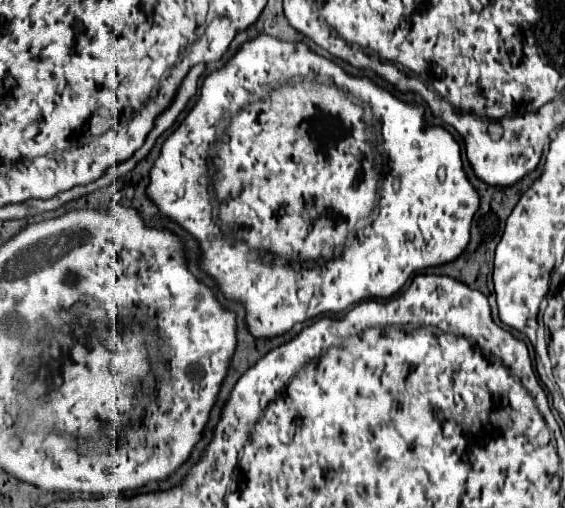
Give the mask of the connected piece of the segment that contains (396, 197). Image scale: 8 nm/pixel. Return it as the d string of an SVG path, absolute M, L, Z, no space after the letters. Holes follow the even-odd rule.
M263 34L263 36L257 36L257 38L253 38L253 40L249 40L249 42L245 42L243 46L241 46L241 50L229 60L229 64L225 66L225 68L221 68L221 70L217 70L217 72L213 72L213 74L209 74L209 76L205 76L205 80L203 80L203 84L201 84L201 98L199 98L199 102L193 106L193 110L187 114L187 118L181 122L181 126L165 140L165 144L163 144L163 150L161 150L161 156L159 156L159 160L155 162L155 166L153 166L153 170L151 170L151 184L149 184L149 188L147 188L147 196L159 206L159 212L163 214L163 216L167 216L167 218L171 218L171 220L175 220L175 222L179 222L193 238L197 238L199 240L199 244L201 244L201 250L203 250L203 270L209 274L209 276L213 276L215 280L217 280L217 284L219 284L219 288L225 292L225 296L229 296L229 298L235 298L235 300L239 300L239 302L243 302L245 304L245 308L247 308L247 326L249 326L249 332L255 336L255 338L271 338L271 336L279 336L279 334L285 334L287 330L291 330L293 328L293 324L299 324L299 322L307 322L307 320L311 320L311 318L315 318L315 316L319 316L319 314L327 314L327 312L343 312L343 310L347 310L347 308L351 308L353 304L359 304L361 300L365 300L365 298L389 298L389 296L393 296L393 294L397 294L401 288L403 288L403 284L407 282L407 278L415 272L415 270L423 270L423 268L427 268L427 266L437 266L437 264L445 264L445 262L451 262L451 260L455 260L463 250L465 250L465 246L467 246L467 242L469 242L469 228L471 228L471 220L473 220L473 214L477 212L477 208L479 208L479 196L477 196L477 192L473 190L473 186L469 184L469 180L467 180L467 176L465 176L465 172L463 172L463 164L461 164L461 150L459 150L459 144L457 144L457 140L445 130L445 128L441 128L441 126L427 126L425 124L425 120L423 120L423 108L421 106L417 106L417 104L407 104L407 102L401 102L401 100L397 100L391 92L387 92L387 90L383 90L383 88L377 88L377 86L373 86L367 78L353 78L353 76L349 76L349 74L345 74L335 62L331 62L331 60L327 60L327 58L323 58L323 56L317 56L317 54L313 54L305 44L301 44L301 42L281 42L281 40L277 40L277 38L273 38L273 36L267 36L267 34ZM309 72L313 72L319 80L325 80L325 82L319 82L319 80L315 80L315 82L303 82L303 80L307 80L307 74ZM229 125L227 128L227 140L225 142L221 142L219 144L219 148L217 148L217 154L215 154L215 158L213 158L213 166L215 166L215 176L211 174L211 154L215 152L215 144L218 138L218 130L223 129ZM381 156L387 160L387 172L383 172L381 174L381 182L379 182L379 174L377 174L377 168L383 164L383 160L381 160ZM211 178L213 178L213 192L217 192L219 194L219 202L217 202L217 212L219 212L219 226L221 226L221 230L227 226L227 228L232 228L233 232L236 235L236 226L237 226L237 238L235 238L235 242L245 241L249 244L249 252L247 254L243 254L241 250L239 250L239 256L237 256L237 250L235 252L227 252L227 248L225 248L225 236L221 234L221 230L219 230L219 226L217 226L217 218L215 218L215 214L213 214L213 206L211 206ZM377 194L379 194L379 212L377 212L377 216L375 216L375 220L373 220L373 224L369 224L367 228L363 228L363 230L359 230L357 232L357 236L353 238L353 242L351 244L347 244L347 246L343 246L343 242L345 242L345 234L349 232L349 228L355 224L355 220L359 220L361 216L369 216L371 212L373 212L373 208L375 208L375 204L377 204ZM319 258L323 258L323 260L331 260L331 264L313 264L315 260L319 260Z

